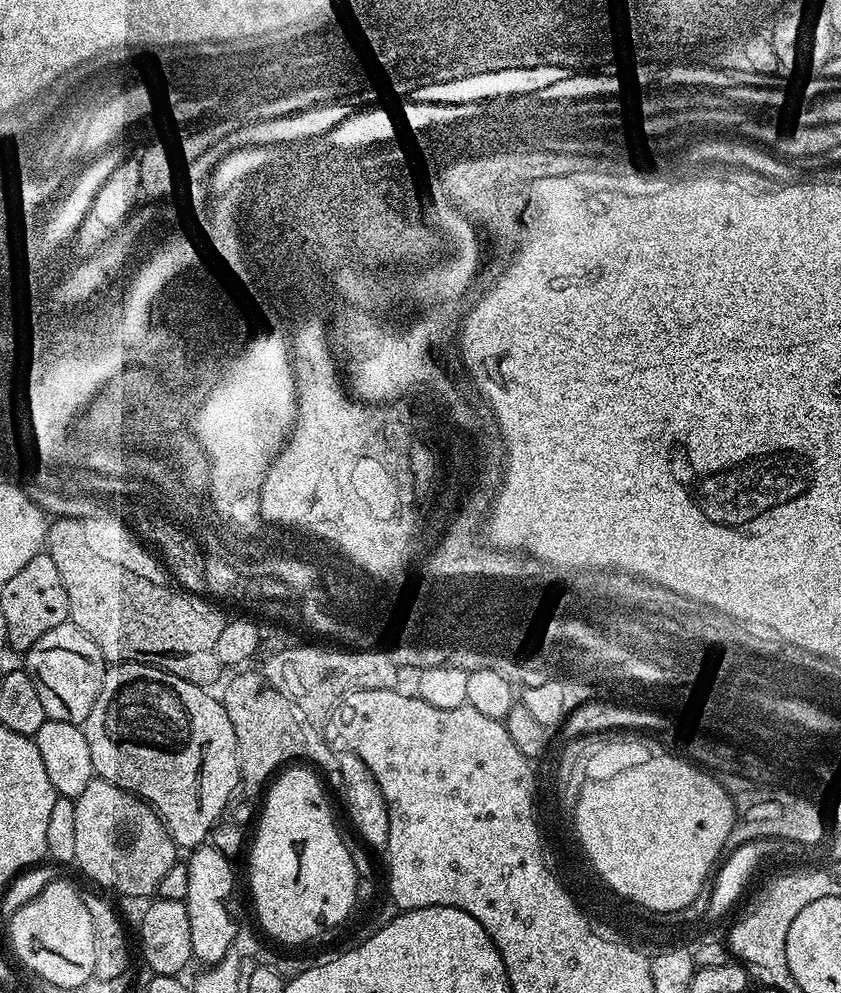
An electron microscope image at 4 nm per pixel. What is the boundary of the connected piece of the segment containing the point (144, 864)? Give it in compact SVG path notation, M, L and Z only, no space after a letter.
M93 778L75 801L75 863L94 883L112 892L151 897L166 870L178 862L176 843L159 814L133 792L99 778Z

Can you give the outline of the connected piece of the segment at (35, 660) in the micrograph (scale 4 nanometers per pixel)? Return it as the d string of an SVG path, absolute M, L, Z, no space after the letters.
M65 622L54 626L54 630L46 630L46 634L23 653L22 660L23 671L27 672L30 682L34 682L34 694L38 694L38 702L42 702L45 717L83 725L94 707L94 698L98 698L98 690L102 690L106 671L106 661L94 641L75 624Z

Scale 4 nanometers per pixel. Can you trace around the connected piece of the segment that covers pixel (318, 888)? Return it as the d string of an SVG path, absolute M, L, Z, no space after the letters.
M288 766L283 769L267 785L266 793L268 797L264 800L264 809L259 809L258 820L260 816L260 825L256 828L256 837L251 837L250 852L252 848L252 900L256 903L256 916L260 919L260 924L273 936L276 940L281 940L284 944L304 944L307 940L312 940L320 932L320 927L325 924L326 927L332 928L335 924L340 924L352 912L352 907L357 907L356 898L356 878L354 862L351 861L349 850L346 843L342 840L341 829L336 826L336 820L332 817L332 808L328 805L328 796L324 793L324 788L320 785L320 780L315 776L315 771L307 772L304 768L296 768L300 766Z

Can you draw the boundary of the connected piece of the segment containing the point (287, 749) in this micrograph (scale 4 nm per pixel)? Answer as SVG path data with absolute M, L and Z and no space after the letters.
M248 670L237 671L240 673L225 686L222 703L226 714L230 714L230 722L234 726L236 757L240 763L240 784L245 793L252 794L255 788L263 789L285 766L299 761L296 760L299 756L307 757L307 740L303 734L306 724L294 705L286 698L282 698L282 694L278 694L278 690L274 690L274 686L270 686L259 671L244 671Z

